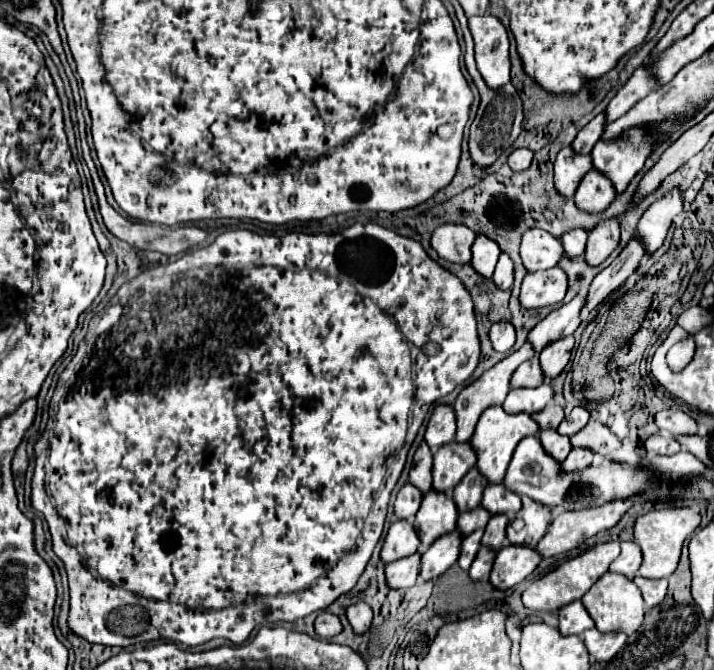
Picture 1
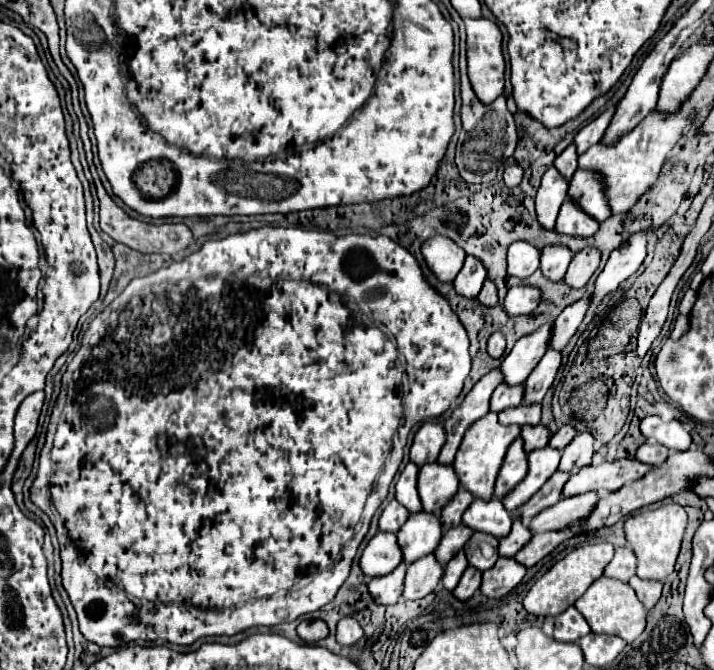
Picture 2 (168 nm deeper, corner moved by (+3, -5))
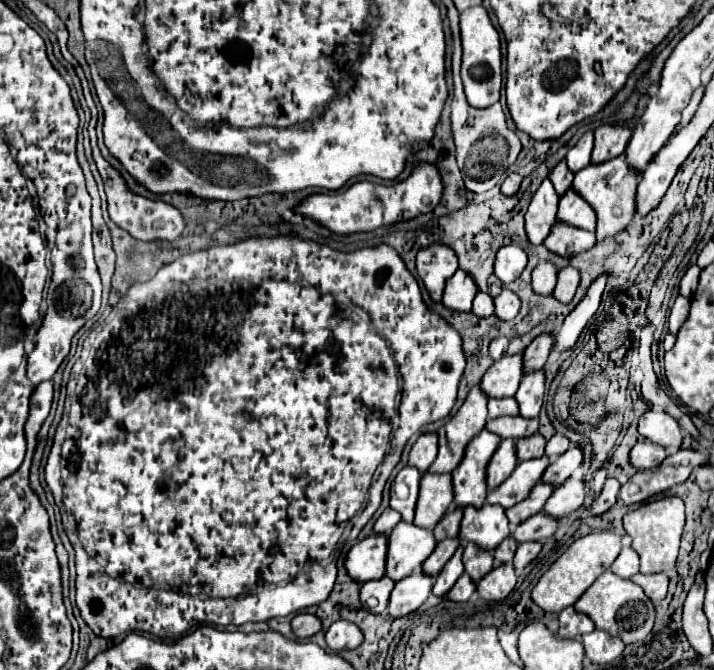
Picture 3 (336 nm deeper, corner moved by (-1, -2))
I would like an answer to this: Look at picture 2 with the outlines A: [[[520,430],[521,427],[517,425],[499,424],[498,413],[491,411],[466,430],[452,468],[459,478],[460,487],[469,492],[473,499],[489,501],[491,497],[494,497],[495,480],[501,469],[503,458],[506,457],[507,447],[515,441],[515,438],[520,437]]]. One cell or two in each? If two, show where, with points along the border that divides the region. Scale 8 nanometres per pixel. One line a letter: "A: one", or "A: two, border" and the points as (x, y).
A: one

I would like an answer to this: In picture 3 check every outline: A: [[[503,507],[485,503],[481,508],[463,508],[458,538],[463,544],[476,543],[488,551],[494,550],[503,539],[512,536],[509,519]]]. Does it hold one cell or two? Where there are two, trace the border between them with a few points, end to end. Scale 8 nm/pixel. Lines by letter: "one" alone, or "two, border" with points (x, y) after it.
A: one

